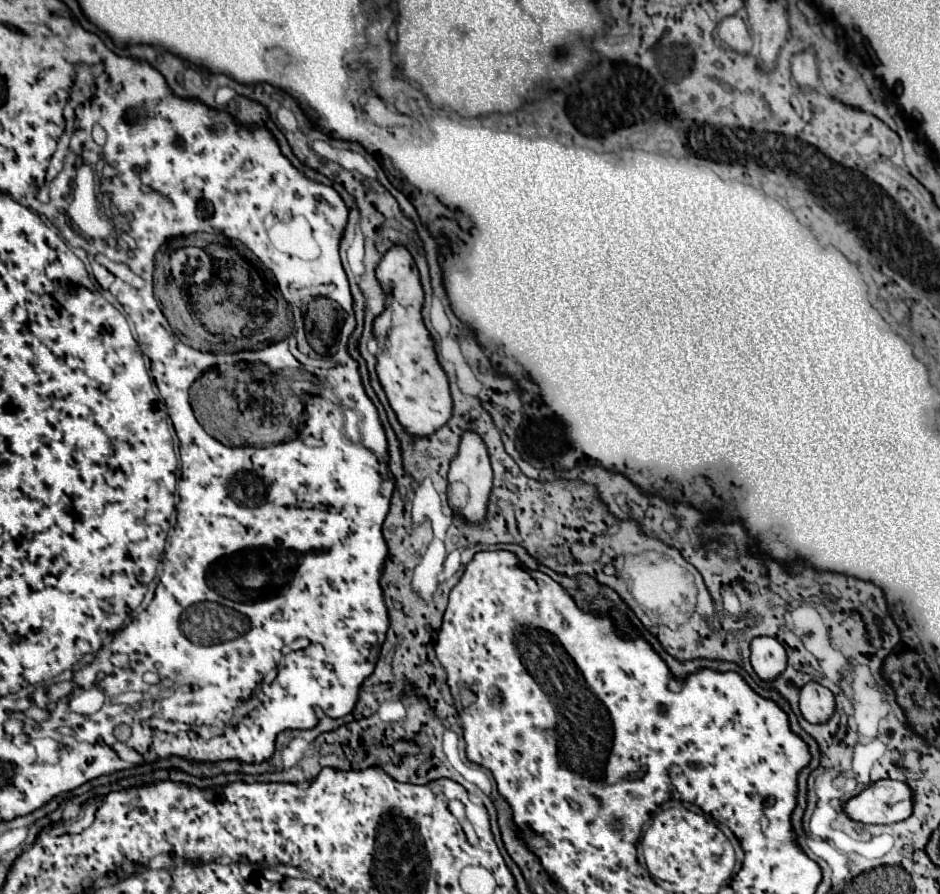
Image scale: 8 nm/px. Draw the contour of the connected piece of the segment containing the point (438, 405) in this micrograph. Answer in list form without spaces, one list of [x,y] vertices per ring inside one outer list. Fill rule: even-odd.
[[[392,245],[376,269],[382,289],[386,295],[390,291],[386,311],[374,321],[374,337],[380,343],[380,351],[376,353],[376,371],[398,421],[406,427],[406,431],[412,435],[432,435],[450,419],[452,397],[448,377],[438,363],[434,339],[422,319],[424,289],[420,273],[412,267],[412,261],[414,259],[404,245]]]

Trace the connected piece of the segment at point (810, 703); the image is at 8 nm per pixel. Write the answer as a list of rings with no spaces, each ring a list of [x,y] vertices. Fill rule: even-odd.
[[[810,681],[800,691],[800,711],[808,723],[824,723],[835,709],[832,692],[816,681]]]

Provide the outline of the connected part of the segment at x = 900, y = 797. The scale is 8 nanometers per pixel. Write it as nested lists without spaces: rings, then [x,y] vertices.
[[[892,779],[870,783],[858,797],[844,803],[846,815],[854,821],[880,825],[904,821],[912,815],[912,809],[912,789],[904,781]]]

